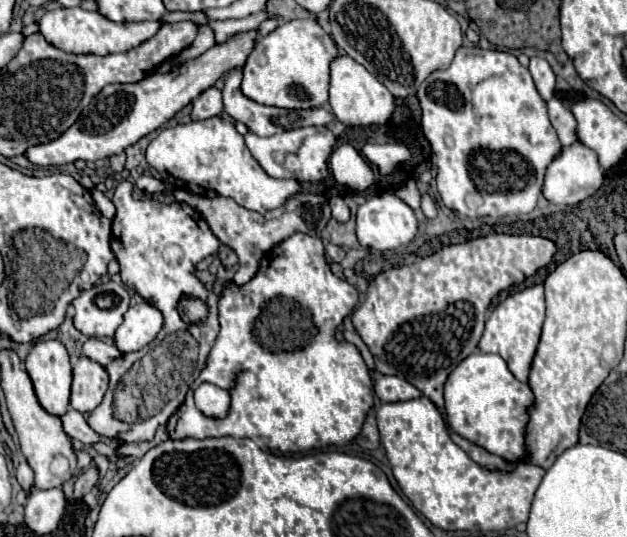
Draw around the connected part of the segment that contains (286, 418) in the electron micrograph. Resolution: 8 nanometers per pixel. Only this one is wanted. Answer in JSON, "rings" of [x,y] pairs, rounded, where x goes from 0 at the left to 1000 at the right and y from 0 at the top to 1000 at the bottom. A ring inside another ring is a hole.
{"rings":[[[469,434],[469,438],[459,441],[456,449],[443,453],[437,464],[431,464],[431,471],[424,471],[424,479],[418,482],[415,501],[411,501],[411,508],[408,508],[408,516],[405,516],[402,523],[396,523],[396,527],[386,531],[386,534],[364,531],[364,538],[351,549],[351,564],[348,564],[348,575],[351,575],[351,620],[348,620],[348,631],[344,631],[344,639],[341,639],[341,646],[338,646],[338,654],[335,654],[335,661],[332,661],[329,683],[322,687],[322,695],[316,698],[316,706],[303,717],[303,724],[300,724],[300,732],[297,732],[297,747],[287,754],[287,762],[284,762],[284,765],[271,777],[271,784],[268,784],[268,806],[271,806],[271,814],[274,814],[274,818],[297,818],[297,814],[303,814],[303,818],[335,818],[335,814],[360,814],[360,810],[364,810],[364,814],[373,814],[373,818],[396,814],[396,818],[402,818],[418,840],[447,840],[447,844],[456,844],[456,840],[459,840],[459,844],[494,844],[494,840],[510,840],[510,836],[526,832],[526,829],[552,829],[552,825],[565,821],[565,818],[574,810],[574,803],[577,803],[577,791],[581,791],[581,784],[584,784],[587,765],[596,758],[596,717],[593,717],[590,691],[587,691],[581,669],[574,665],[571,650],[568,650],[565,642],[558,642],[558,639],[539,635],[539,631],[536,631],[536,613],[539,613],[539,605],[549,598],[549,590],[565,579],[568,564],[571,564],[571,542],[568,542],[558,527],[552,527],[552,523],[539,520],[536,512],[530,512],[526,493],[520,490],[520,479],[517,479],[517,456],[514,456],[510,441],[498,441],[498,438],[488,438],[488,434]],[[427,575],[431,575],[431,579],[450,579],[450,583],[443,583],[440,590],[434,587],[434,590],[427,594],[427,605],[431,605],[431,609],[424,609],[427,624],[421,624],[421,620],[418,620],[421,609],[415,609],[415,601],[421,601],[421,583],[424,583]],[[325,709],[332,709],[332,713],[338,713],[338,717],[344,717],[344,721],[351,721],[351,724],[364,724],[364,728],[367,728],[370,747],[367,747],[367,765],[364,765],[360,777],[329,777],[329,773],[325,773],[322,765],[316,765],[316,758],[309,754],[309,739],[306,739],[306,736],[309,736],[309,724],[313,724],[319,713],[325,713]]]}

